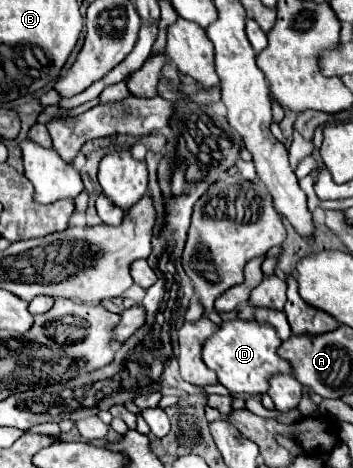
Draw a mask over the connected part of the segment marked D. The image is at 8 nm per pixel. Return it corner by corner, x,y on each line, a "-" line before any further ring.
230,320
224,322
220,330
206,340
202,348
202,360
218,374
220,384
226,386
232,394
266,394
268,380
272,376
294,374
290,362
278,356
278,346
280,338
272,326
260,322

